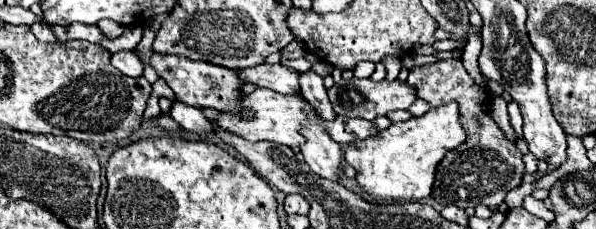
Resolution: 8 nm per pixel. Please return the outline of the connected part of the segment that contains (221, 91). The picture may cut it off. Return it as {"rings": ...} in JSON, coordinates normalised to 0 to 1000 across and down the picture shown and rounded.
{"rings":[[[258,223],[252,240],[252,293],[258,293],[258,310],[282,362],[295,432],[312,459],[356,467],[366,485],[403,476],[399,450],[406,441],[406,415],[403,415],[406,354],[393,328],[389,301],[352,284],[346,266],[319,266],[315,249],[292,249],[292,240],[272,249],[272,231],[258,231]]]}

